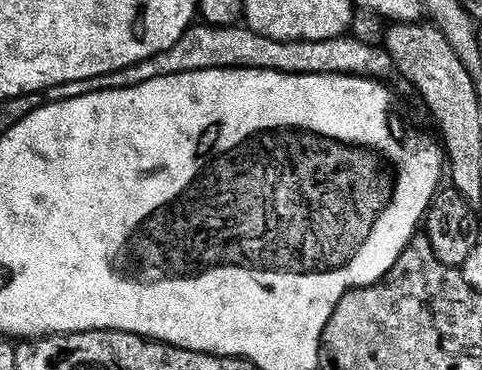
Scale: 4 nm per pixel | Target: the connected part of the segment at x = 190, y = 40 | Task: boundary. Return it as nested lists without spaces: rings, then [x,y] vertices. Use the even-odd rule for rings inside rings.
[[[195,23],[183,35],[180,43],[176,43],[176,47],[168,47],[168,51],[152,59],[103,77],[93,77],[76,83],[60,83],[46,90],[44,97],[47,102],[67,101],[89,93],[103,93],[105,89],[127,89],[140,83],[148,83],[152,79],[201,69],[271,69],[277,73],[344,73],[369,79],[386,79],[384,77],[392,73],[392,62],[385,48],[360,43],[353,35],[327,41],[276,41],[238,25],[216,27]]]

